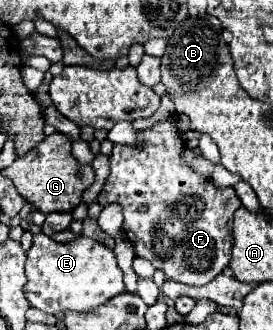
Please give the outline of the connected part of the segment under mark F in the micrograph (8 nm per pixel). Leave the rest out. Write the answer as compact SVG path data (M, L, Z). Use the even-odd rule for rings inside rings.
M174 117L170 119L162 119L158 123L154 123L150 129L144 129L144 131L138 131L140 137L138 137L138 143L136 145L114 145L112 153L110 153L110 175L104 183L104 189L100 191L98 195L98 203L100 205L106 205L106 203L120 203L122 205L122 213L124 213L124 235L126 239L134 245L134 251L138 257L144 257L148 259L156 269L164 271L168 279L172 281L178 281L178 283L186 283L186 285L204 285L208 281L212 281L218 273L222 273L222 269L228 265L228 259L230 259L230 249L232 249L232 215L238 207L242 207L236 191L232 187L214 187L214 183L202 175L198 175L190 165L186 165L182 161L182 151L184 151L184 141L182 141L182 135L178 131L178 121Z

